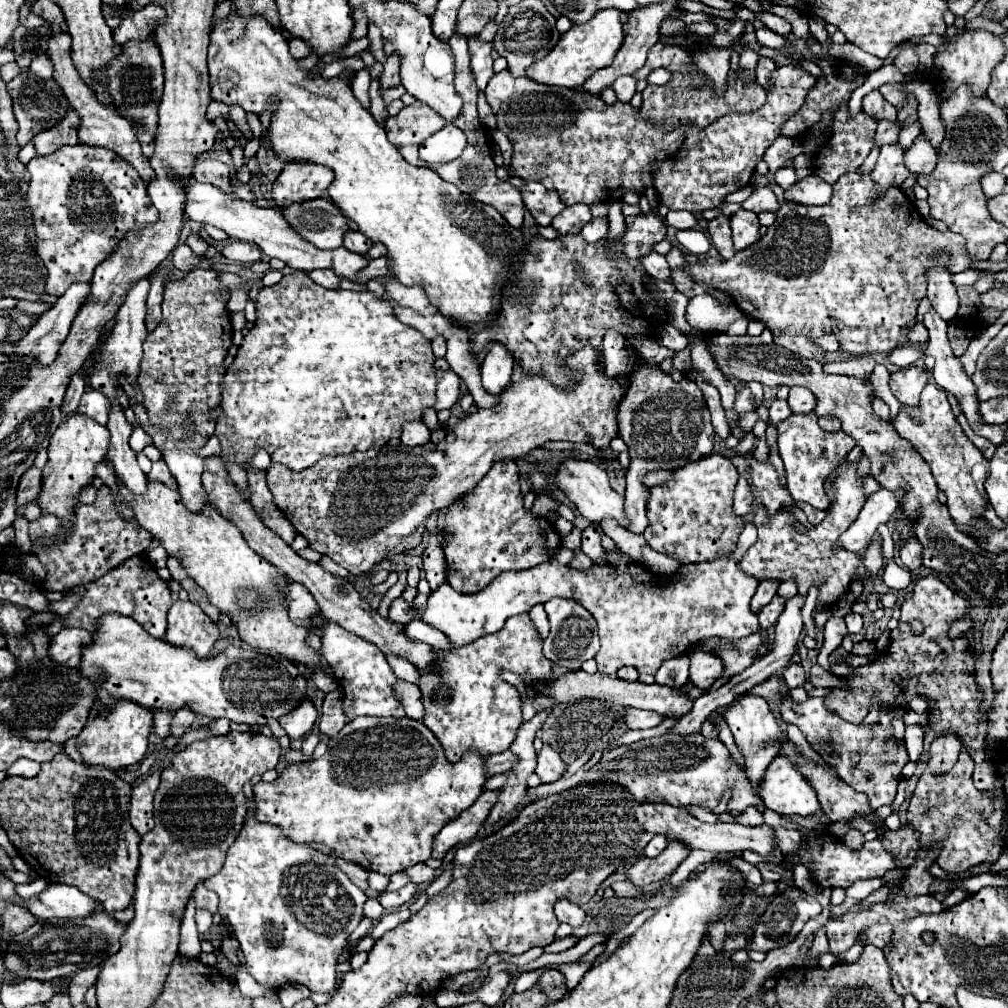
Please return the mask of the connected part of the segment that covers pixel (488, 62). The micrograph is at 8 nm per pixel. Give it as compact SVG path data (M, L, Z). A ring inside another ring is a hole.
M477 39L469 41L471 45L471 71L479 91L485 89L487 81L493 77L493 57L491 57L491 43L481 43Z

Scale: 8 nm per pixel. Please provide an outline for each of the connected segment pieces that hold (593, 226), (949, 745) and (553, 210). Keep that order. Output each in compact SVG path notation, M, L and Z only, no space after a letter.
M593 219L589 225L583 227L581 237L585 243L597 243L607 235L607 219Z
M939 735L933 739L933 745L929 749L927 769L931 773L947 773L955 765L959 749L961 741L955 735Z
M527 181L521 193L527 209L539 225L551 225L553 217L559 215L561 209L565 209L559 195L553 189L545 189L539 181Z

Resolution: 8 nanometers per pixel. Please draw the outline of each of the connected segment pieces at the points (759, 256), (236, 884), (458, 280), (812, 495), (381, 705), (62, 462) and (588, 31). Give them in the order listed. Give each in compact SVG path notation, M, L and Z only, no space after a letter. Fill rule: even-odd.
M851 171L851 173L843 173L835 185L833 185L833 199L825 205L799 205L793 201L783 201L781 209L777 211L775 223L771 227L767 227L767 233L755 241L753 245L749 245L747 249L741 249L733 255L733 259L715 259L715 257L699 257L699 263L685 263L683 271L687 275L691 275L691 279L695 283L703 283L709 285L713 289L719 289L723 293L727 293L733 301L733 305L747 317L747 319L755 319L761 321L765 327L769 327L769 331L773 333L773 337L781 337L781 335L811 335L811 337L821 337L825 333L835 333L841 349L853 355L871 355L871 353L889 353L893 349L899 349L905 345L907 341L907 331L911 325L915 325L915 315L917 315L917 307L919 301L925 297L923 289L923 269L927 269L927 253L931 253L931 249L935 249L935 245L943 245L943 249L951 249L951 271L959 273L969 269L975 259L967 253L965 247L965 237L953 233L953 231L945 231L939 233L935 229L931 229L929 225L925 225L921 213L917 211L917 207L913 205L913 201L903 193L903 189L899 187L889 187L885 191L883 197L875 197L873 201L873 193L875 193L877 183L871 181L871 173L859 173L859 171Z
M247 817L239 837L227 851L223 869L207 879L205 887L219 895L219 915L229 921L229 927L245 955L247 971L267 989L267 999L277 997L277 991L287 983L299 983L321 993L337 991L337 959L347 937L363 919L363 903L367 897L335 863L331 863L329 855L289 841L277 825L259 823L257 819Z
M231 13L225 21L217 23L211 31L207 65L211 97L225 105L235 103L259 115L271 95L279 97L279 107L273 111L267 131L273 151L285 161L311 161L333 169L335 179L329 185L329 197L373 243L383 243L387 247L387 269L391 275L403 285L421 285L431 305L459 327L469 329L489 321L493 313L493 287L497 273L505 267L505 257L525 249L521 229L511 227L491 205L473 201L467 193L439 177L437 171L407 163L395 145L387 141L385 129L377 125L373 115L355 99L351 87L341 79L307 79L307 71L291 57L283 33L271 27L263 17L239 19Z
M791 415L777 427L777 445L779 445L779 457L785 465L785 479L787 489L791 497L799 503L809 503L815 509L827 507L827 493L823 489L823 481L829 477L831 469L847 457L847 453L855 447L855 441L847 437L843 431L827 433L817 425L817 415Z
M325 621L319 627L319 637L321 637L321 655L333 669L333 675L345 699L345 715L349 715L349 719L355 719L359 715L375 715L375 717L405 715L403 705L395 699L393 691L393 683L397 681L397 677L377 645L363 641L359 635L343 629L335 621Z
M79 411L65 417L65 421L57 427L57 431L53 433L51 443L49 443L49 459L47 459L47 465L43 467L43 489L41 489L39 499L37 499L41 513L55 513L63 521L65 529L67 529L67 525L71 525L71 509L75 509L75 505L77 505L81 487L89 485L89 481L93 479L95 465L99 461L103 461L103 453L107 451L107 441L109 441L109 431L103 425L95 423L91 417L87 417Z
M601 9L587 23L573 25L567 33L561 35L559 43L547 57L543 57L541 61L527 69L527 77L547 85L581 87L591 77L591 73L611 65L615 53L623 45L625 29L621 23L621 15L623 15L621 9Z

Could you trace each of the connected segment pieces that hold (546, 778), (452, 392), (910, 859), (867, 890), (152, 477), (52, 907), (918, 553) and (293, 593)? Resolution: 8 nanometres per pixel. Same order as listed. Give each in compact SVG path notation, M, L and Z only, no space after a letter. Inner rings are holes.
M545 743L537 755L537 771L535 771L541 777L541 783L553 783L561 779L565 769L567 765L561 761L559 751L553 749L549 743Z
M437 371L437 405L435 409L451 409L459 399L461 377L453 371Z
M903 823L899 829L895 831L887 831L887 837L879 837L883 841L883 845L887 845L887 849L895 851L897 857L897 867L911 867L917 861L917 851L919 851L919 831L909 825Z
M869 879L869 881L857 881L857 885L851 885L847 889L847 897L855 899L855 901L863 901L867 899L875 889L881 887L881 879Z
M161 459L153 463L153 469L151 469L151 473L147 475L147 479L149 479L149 481L159 481L159 483L167 485L169 489L177 489L177 485L175 485L175 477L171 477L167 465L165 465Z
M51 883L41 895L31 899L17 897L15 903L27 905L37 919L77 919L95 913L95 899L73 885Z
M915 535L907 537L899 547L899 557L907 569L919 569L923 559L923 545L917 541Z
M291 583L287 587L287 595L289 595L289 613L291 613L291 621L299 621L301 625L311 627L311 617L315 613L319 613L319 607L315 603L315 599L311 597L311 593L307 589L303 589L303 585L299 583Z

